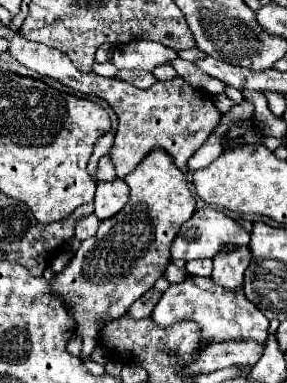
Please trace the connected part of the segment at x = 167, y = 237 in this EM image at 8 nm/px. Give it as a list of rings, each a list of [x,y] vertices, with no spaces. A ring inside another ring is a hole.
[[[162,149],[152,151],[146,159],[142,159],[142,163],[126,177],[126,183],[130,187],[130,201],[126,203],[126,207],[116,217],[102,221],[96,237],[82,241],[80,249],[76,251],[72,261],[66,265],[66,269],[62,273],[54,275],[54,279],[52,279],[52,291],[58,293],[66,301],[70,315],[76,319],[78,333],[84,339],[82,351],[78,355],[80,359],[86,359],[94,351],[94,347],[96,347],[94,337],[98,335],[98,329],[102,327],[102,323],[122,317],[130,309],[130,305],[138,297],[142,297],[148,289],[152,289],[156,279],[164,275],[164,271],[170,263],[170,245],[172,245],[178,229],[182,227],[182,223],[188,221],[188,217],[192,217],[192,213],[194,213],[196,199],[190,193],[188,181],[184,177],[184,173],[180,169],[176,169],[172,157]]]

